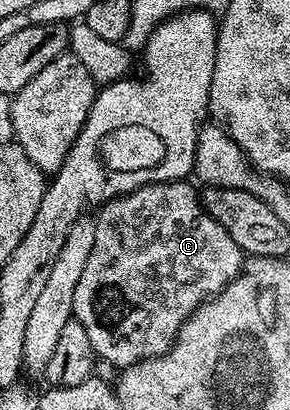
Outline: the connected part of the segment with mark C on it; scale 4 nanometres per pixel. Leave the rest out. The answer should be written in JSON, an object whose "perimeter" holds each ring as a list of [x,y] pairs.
{"perimeter":[[[182,180],[143,185],[142,188],[136,189],[133,193],[116,197],[114,200],[99,206],[97,213],[100,214],[95,214],[94,251],[90,251],[90,259],[86,259],[86,267],[82,270],[82,279],[78,279],[78,287],[74,290],[72,316],[78,323],[82,323],[82,327],[86,327],[86,335],[90,338],[90,347],[94,347],[97,358],[101,362],[109,361],[112,365],[127,367],[136,365],[139,361],[146,361],[150,357],[161,357],[176,342],[184,320],[209,297],[221,293],[244,268],[246,260],[244,250],[238,247],[238,243],[234,243],[234,239],[230,239],[228,232],[216,222],[215,217],[206,212],[198,189],[196,193],[195,187],[188,184],[187,180]]]}

